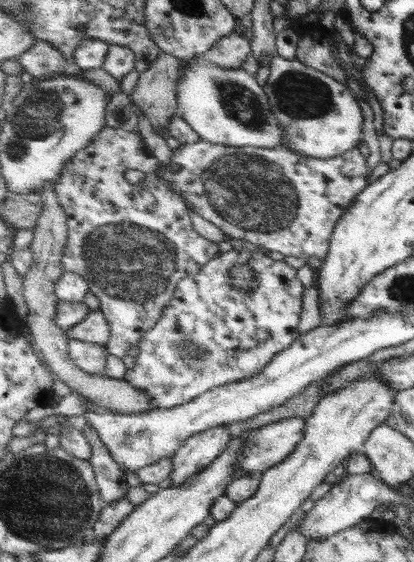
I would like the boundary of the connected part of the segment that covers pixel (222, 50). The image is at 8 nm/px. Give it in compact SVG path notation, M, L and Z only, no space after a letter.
M234 33L224 37L204 58L222 66L224 69L240 69L244 67L246 59L253 55L252 41L243 35Z

